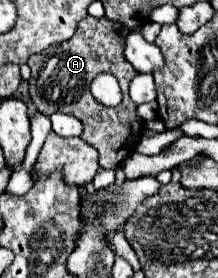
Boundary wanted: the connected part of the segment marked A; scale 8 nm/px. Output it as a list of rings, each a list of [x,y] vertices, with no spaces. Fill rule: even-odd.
[[[86,16],[78,28],[76,34],[58,46],[50,46],[44,52],[32,54],[28,58],[28,66],[32,68],[30,78],[30,98],[38,112],[50,116],[54,112],[76,116],[84,124],[82,140],[94,146],[100,154],[100,166],[112,168],[122,164],[122,160],[134,152],[136,142],[142,138],[144,120],[136,114],[136,104],[132,104],[128,96],[128,84],[132,82],[132,76],[138,72],[132,68],[132,64],[124,58],[124,40],[128,36],[128,28],[106,20],[106,18],[94,18]],[[98,74],[112,74],[118,78],[122,88],[122,102],[114,108],[104,106],[96,102],[96,98],[90,92],[90,84]]]

